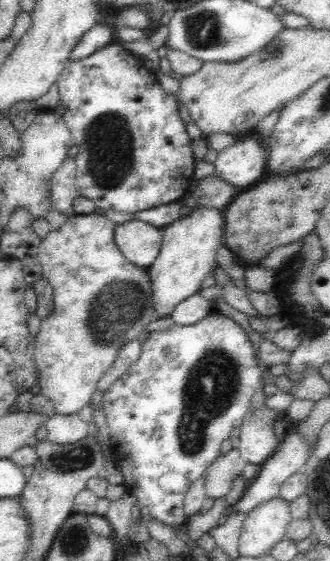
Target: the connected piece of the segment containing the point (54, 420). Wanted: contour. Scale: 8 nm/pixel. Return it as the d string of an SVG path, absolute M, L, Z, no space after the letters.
M56 414L45 424L48 430L48 441L54 445L66 445L77 442L89 435L89 425L80 415Z

